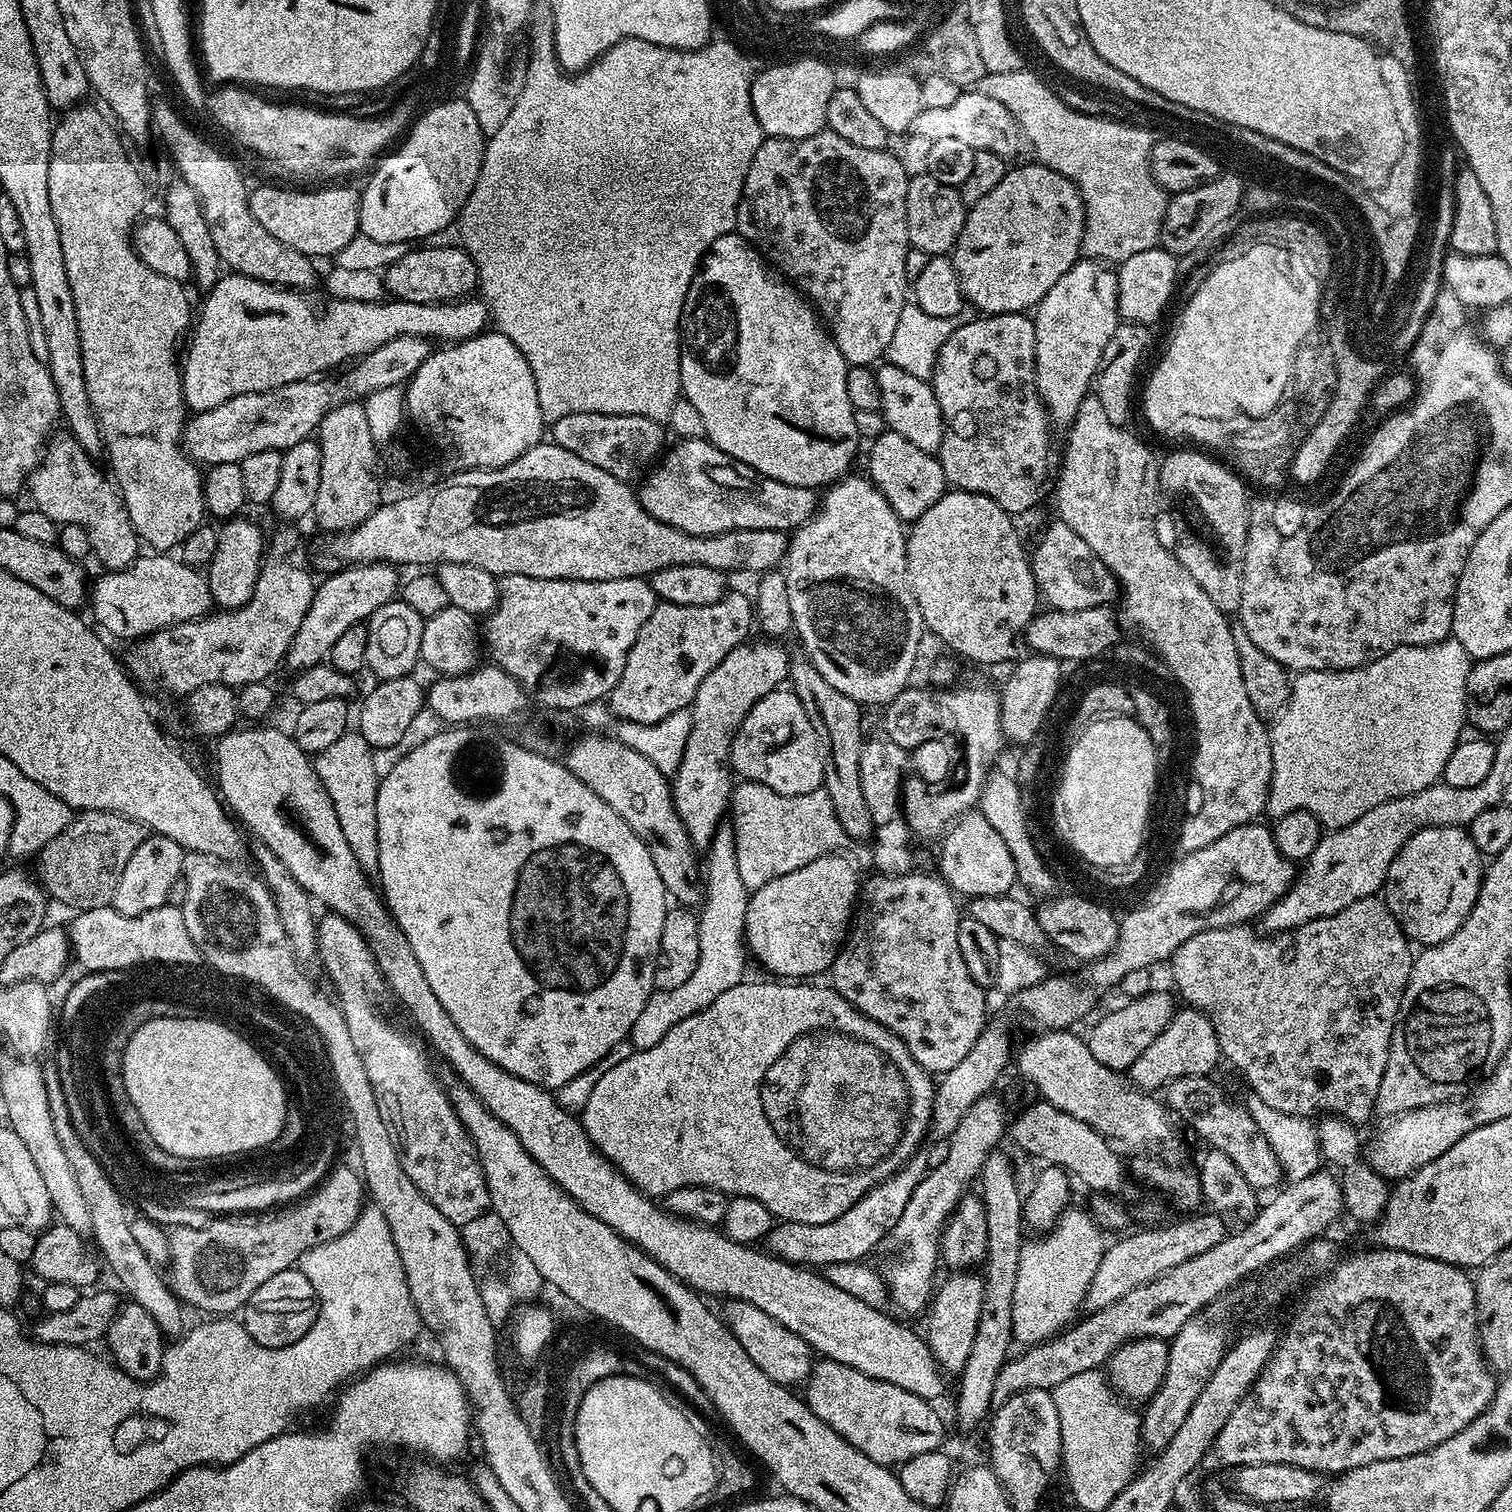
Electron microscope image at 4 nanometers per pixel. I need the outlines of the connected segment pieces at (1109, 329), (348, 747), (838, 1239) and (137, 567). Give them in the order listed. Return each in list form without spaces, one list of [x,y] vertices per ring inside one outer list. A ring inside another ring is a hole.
[[[1092,258],[1077,260],[1069,272],[1062,274],[1062,278],[1058,278],[1054,286],[1050,286],[1050,290],[1034,309],[1036,389],[1039,390],[1045,405],[1055,415],[1057,412],[1065,418],[1071,417],[1079,407],[1081,400],[1089,395],[1090,385],[1095,381],[1096,372],[1100,369],[1100,359],[1106,350],[1106,342],[1110,342],[1110,334],[1114,334],[1116,325],[1121,323],[1116,272],[1113,269],[1103,268],[1100,264],[1103,263]]]
[[[349,730],[338,738],[338,742],[333,742],[331,746],[326,746],[326,750],[315,753],[314,763],[316,773],[322,782],[324,792],[330,794],[330,802],[334,802],[334,814],[338,814],[338,826],[342,826],[342,835],[346,837],[346,842],[350,842],[350,850],[354,850],[354,858],[368,870],[379,869],[378,862],[378,810],[376,809],[376,789],[378,787],[378,772],[376,776],[376,760],[374,750],[366,742],[366,738],[360,736],[359,731]]]
[[[900,1172],[885,1179],[883,1177],[876,1184],[871,1185],[863,1196],[834,1222],[779,1223],[773,1227],[766,1240],[771,1246],[769,1246],[771,1253],[800,1266],[825,1266],[832,1263],[863,1261],[866,1258],[864,1256],[881,1245],[885,1235],[898,1222],[898,1218],[902,1218],[902,1210],[906,1210],[906,1202],[910,1202],[909,1187],[898,1184],[903,1178]]]
[[[172,554],[148,555],[152,556],[141,555],[125,572],[105,571],[104,588],[100,588],[100,596],[96,596],[96,600],[108,600],[108,604],[116,604],[115,609],[124,608],[124,616],[128,616],[128,632],[135,632],[138,638],[148,638],[162,628],[196,622],[213,611],[211,608],[214,608],[214,601],[207,579],[197,569]]]

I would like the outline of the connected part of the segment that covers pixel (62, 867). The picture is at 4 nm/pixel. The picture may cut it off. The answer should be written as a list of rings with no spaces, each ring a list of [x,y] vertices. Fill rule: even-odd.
[[[106,810],[80,812],[72,823],[66,826],[66,830],[62,830],[62,834],[58,834],[58,838],[51,840],[38,853],[35,863],[37,862],[36,876],[40,879],[41,884],[39,887],[49,897],[52,895],[58,903],[65,904],[68,908],[76,908],[72,910],[77,913],[109,907],[118,890],[118,878],[122,878],[122,870],[126,870],[126,862],[130,862],[134,850],[138,850],[138,846],[142,846],[145,835],[146,829],[143,824],[117,812],[107,812]]]

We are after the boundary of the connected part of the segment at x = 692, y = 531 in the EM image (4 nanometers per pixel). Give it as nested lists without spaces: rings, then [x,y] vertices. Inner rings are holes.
[[[707,439],[680,440],[657,463],[658,468],[649,476],[644,488],[639,489],[641,507],[655,520],[670,525],[690,536],[717,536],[724,532],[769,529],[788,532],[801,526],[815,513],[818,500],[815,491],[806,487],[792,487],[768,477],[760,477],[753,468],[730,458]]]

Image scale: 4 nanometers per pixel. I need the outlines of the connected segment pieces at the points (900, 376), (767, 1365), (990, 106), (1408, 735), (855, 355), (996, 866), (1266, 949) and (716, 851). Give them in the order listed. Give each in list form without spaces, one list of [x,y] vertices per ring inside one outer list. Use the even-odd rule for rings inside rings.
[[[884,362],[880,366],[880,369],[875,369],[874,377],[880,391],[879,415],[883,416],[887,431],[902,434],[902,438],[914,442],[918,450],[939,453],[944,433],[944,419],[931,383],[893,364]]]
[[[728,1300],[725,1305],[722,1316],[728,1329],[735,1334],[738,1342],[742,1342],[742,1350],[746,1350],[750,1362],[754,1362],[754,1366],[758,1366],[758,1370],[762,1370],[766,1378],[770,1378],[775,1384],[796,1386],[792,1384],[803,1385],[813,1375],[812,1347],[798,1334],[786,1330],[782,1322],[770,1318],[770,1314],[758,1310],[758,1306],[750,1306],[750,1302]]]
[[[980,90],[961,91],[958,102],[942,110],[921,108],[914,125],[915,135],[931,140],[955,138],[967,142],[977,152],[993,152],[1003,158],[1018,155],[1020,147],[1026,144],[1019,122],[1002,102],[998,102],[998,98],[994,98],[987,91],[976,91]]]
[[[1449,638],[1437,644],[1422,646],[1406,646],[1398,650],[1390,650],[1386,655],[1364,664],[1361,668],[1347,668],[1344,672],[1301,672],[1291,681],[1291,696],[1282,712],[1275,717],[1271,725],[1272,737],[1272,785],[1268,791],[1269,817],[1285,816],[1298,810],[1306,810],[1314,814],[1325,829],[1335,830],[1350,826],[1350,822],[1361,819],[1376,806],[1384,802],[1397,800],[1399,796],[1409,796],[1418,790],[1428,788],[1443,777],[1446,758],[1456,748],[1462,739],[1460,731],[1466,728],[1466,713],[1464,710],[1464,695],[1466,694],[1466,678],[1472,669],[1473,661],[1468,652],[1454,638]]]
[[[821,130],[818,134],[801,140],[765,138],[750,162],[740,202],[736,205],[735,231],[745,236],[748,243],[773,269],[781,268],[785,272],[783,275],[815,305],[823,323],[832,333],[832,340],[838,350],[842,350],[844,359],[852,366],[873,365],[874,360],[879,361],[887,353],[890,338],[894,338],[894,329],[898,326],[898,314],[902,314],[902,306],[906,303],[904,259],[910,247],[906,230],[906,190],[910,177],[903,169],[899,155],[891,156],[890,153],[888,150],[862,150],[862,146],[854,146],[851,142],[846,142],[846,138],[838,138],[838,134],[827,130]]]
[[[983,818],[977,820],[961,819],[960,826],[951,834],[950,838],[944,842],[944,853],[940,856],[940,872],[945,884],[952,889],[953,893],[967,898],[985,898],[988,896],[1007,896],[1013,891],[1012,887],[1017,887],[1018,881],[1015,874],[1014,858],[1011,857],[1010,850],[1006,848],[1006,842],[993,826],[990,826]]]
[[[1368,896],[1364,900],[1354,902],[1350,906],[1346,906],[1346,910],[1338,910],[1338,914],[1333,916],[1327,916],[1326,918],[1320,918],[1318,920],[1311,920],[1308,924],[1303,924],[1299,929],[1295,931],[1293,936],[1296,936],[1292,940],[1292,949],[1289,950],[1288,956],[1284,956],[1281,960],[1275,960],[1272,957],[1272,944],[1268,940],[1259,940],[1254,933],[1251,932],[1251,927],[1248,926],[1233,926],[1231,928],[1207,928],[1204,932],[1194,934],[1190,939],[1186,941],[1182,946],[1178,946],[1178,950],[1174,955],[1170,957],[1170,964],[1172,964],[1172,976],[1176,979],[1176,988],[1180,991],[1180,996],[1184,999],[1183,1003],[1188,1006],[1203,1006],[1205,1009],[1213,1011],[1218,1014],[1220,1020],[1218,1024],[1218,1030],[1220,1033],[1220,1041],[1223,1053],[1226,1055],[1226,1060],[1229,1060],[1246,1079],[1249,1080],[1251,1091],[1254,1091],[1262,1098],[1262,1102],[1266,1102],[1268,1106],[1278,1110],[1279,1112],[1289,1112],[1291,1116],[1298,1116],[1301,1114],[1310,1114],[1314,1108],[1324,1108],[1323,1111],[1332,1113],[1335,1116],[1339,1116],[1353,1125],[1360,1126],[1360,1123],[1367,1118],[1368,1115],[1373,1115],[1376,1107],[1376,1099],[1378,1098],[1378,1086],[1382,1086],[1382,1074],[1386,1070],[1386,1062],[1388,1061],[1388,1051],[1392,1045],[1392,1032],[1396,1028],[1396,1019],[1400,1013],[1400,1003],[1404,997],[1404,991],[1408,985],[1408,979],[1410,978],[1410,970],[1412,969],[1412,961],[1414,959],[1414,951],[1412,952],[1413,945],[1410,943],[1407,936],[1404,935],[1403,930],[1400,928],[1398,921],[1392,917],[1392,912],[1389,910],[1388,905],[1384,903],[1383,899],[1376,896]]]
[[[728,822],[721,823],[715,829],[712,841],[708,844],[708,868],[706,864],[706,901],[699,911],[698,919],[698,966],[694,974],[678,986],[678,990],[669,992],[653,991],[652,997],[642,1006],[642,1014],[632,1027],[630,1043],[635,1051],[641,1052],[650,1046],[658,1046],[678,1022],[710,1006],[718,994],[726,994],[736,984],[745,979],[742,941],[744,940],[744,919],[748,909],[750,895],[746,882],[738,874],[738,854],[736,853],[736,831]],[[708,880],[708,884],[707,884]],[[741,946],[741,948],[740,948]]]

